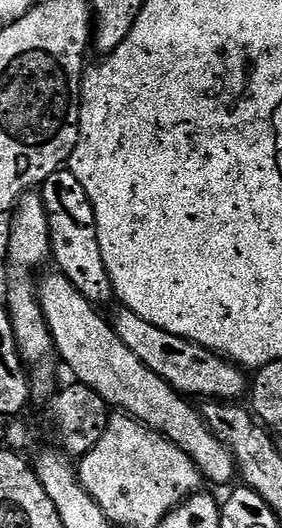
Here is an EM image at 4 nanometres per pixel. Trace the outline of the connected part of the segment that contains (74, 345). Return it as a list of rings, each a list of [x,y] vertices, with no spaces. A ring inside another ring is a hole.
[[[60,271],[52,272],[47,274],[41,282],[39,280],[36,282],[35,292],[37,301],[41,304],[47,327],[51,331],[53,347],[60,364],[64,368],[66,365],[77,376],[74,378],[80,384],[86,385],[88,389],[99,394],[114,410],[128,413],[130,417],[140,421],[141,424],[153,430],[154,433],[159,433],[171,443],[175,443],[175,447],[182,449],[195,462],[198,471],[201,472],[201,476],[206,482],[214,481],[217,485],[227,484],[232,477],[235,477],[233,456],[230,455],[229,450],[222,445],[219,439],[215,439],[215,435],[207,427],[205,420],[201,418],[200,412],[196,408],[192,409],[188,405],[190,402],[182,394],[178,393],[176,389],[172,389],[159,375],[155,375],[155,371],[151,371],[143,363],[139,363],[139,359],[135,359],[135,355],[131,355],[131,351],[127,351],[123,339],[119,339],[119,335],[115,335],[112,324],[106,318],[104,321],[93,310],[96,309],[94,302],[88,301],[66,279],[64,273]]]

